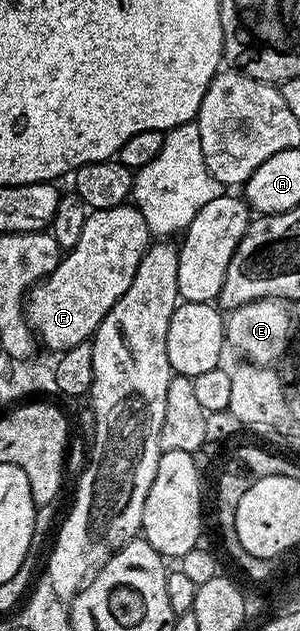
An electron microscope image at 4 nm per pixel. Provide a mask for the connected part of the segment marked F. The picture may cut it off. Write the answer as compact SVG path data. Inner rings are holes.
M134 204L91 210L85 220L85 228L81 228L81 240L77 240L73 250L64 253L57 268L46 280L32 286L31 293L25 299L27 322L35 331L38 341L42 345L44 342L54 352L62 352L88 341L109 308L113 308L113 304L125 296L129 284L133 284L133 276L137 276L137 264L141 264L141 256L145 256L152 241L153 235L145 224L145 216L141 216Z

